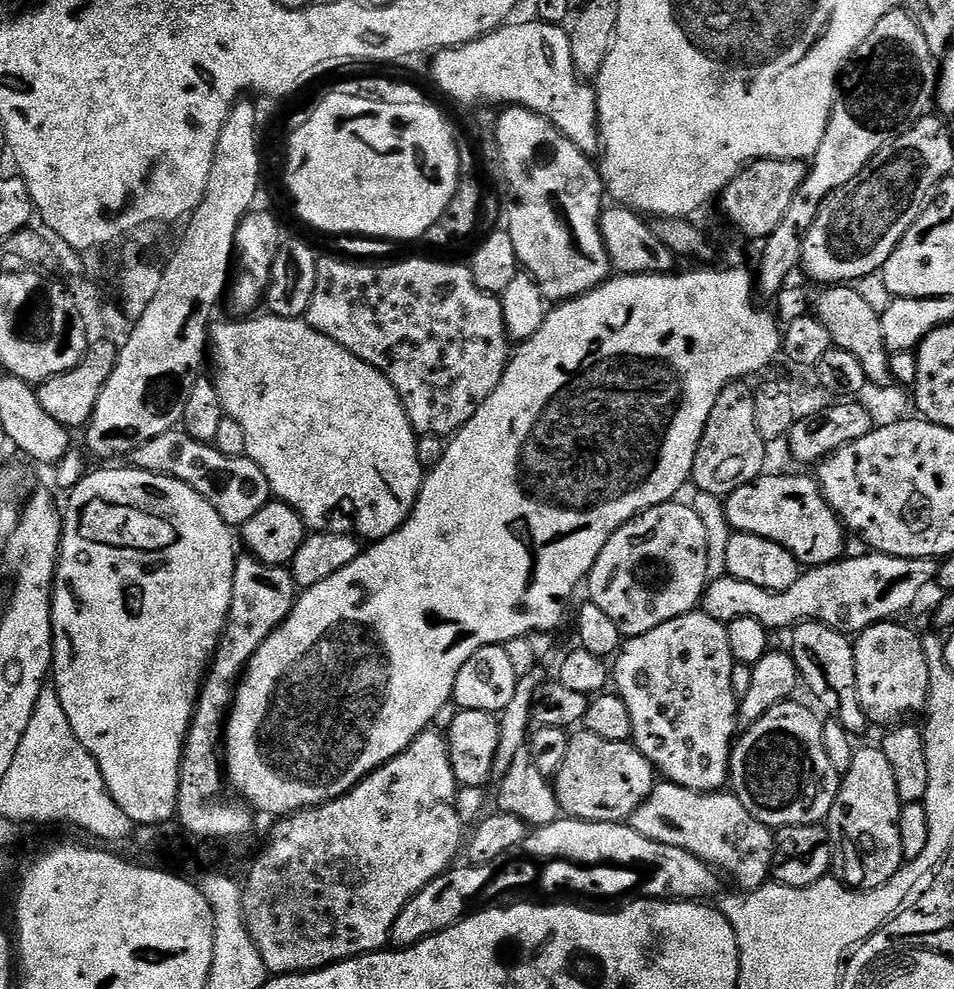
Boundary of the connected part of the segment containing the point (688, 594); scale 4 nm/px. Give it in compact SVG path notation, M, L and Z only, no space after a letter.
M680 503L659 504L623 524L606 542L586 577L587 599L598 606L614 626L618 626L621 637L641 636L646 630L654 630L654 626L662 626L662 622L685 616L701 603L704 589L710 583L706 529L702 527L702 518L698 518L691 503Z

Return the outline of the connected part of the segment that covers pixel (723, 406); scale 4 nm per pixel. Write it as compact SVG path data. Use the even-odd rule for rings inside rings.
M733 382L718 394L718 402L714 402L714 410L710 410L706 430L700 439L690 477L699 491L725 498L739 487L754 482L765 471L765 442L758 434L758 422L754 422L755 397L753 385L748 382Z

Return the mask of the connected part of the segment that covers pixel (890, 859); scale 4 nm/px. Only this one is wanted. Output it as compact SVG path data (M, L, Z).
M862 746L856 748L854 754L854 762L850 766L850 770L843 773L840 781L840 789L838 794L834 798L834 806L830 810L828 819L826 821L827 827L832 834L832 843L834 845L834 872L838 877L840 883L847 884L849 889L859 890L862 892L869 892L874 890L878 886L882 886L890 878L894 878L894 874L905 863L904 855L902 854L902 834L900 833L900 810L901 802L898 798L898 786L894 786L894 774L890 771L890 762L886 758L883 747L876 746L876 748L862 748Z

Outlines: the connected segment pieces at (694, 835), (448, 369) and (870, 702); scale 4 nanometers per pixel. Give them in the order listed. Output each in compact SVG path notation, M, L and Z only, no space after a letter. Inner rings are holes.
M660 782L646 802L634 810L630 823L642 838L678 846L678 850L694 854L694 858L706 862L725 877L733 876L744 887L741 889L762 888L769 883L776 845L773 829L758 822L731 791L694 792L677 784Z
M317 259L316 285L314 286L314 298L310 300L306 323L315 332L321 332L326 338L333 340L338 346L342 346L351 356L368 364L374 370L378 370L394 386L406 414L410 418L412 428L417 437L444 436L451 437L460 431L464 425L474 418L474 414L494 394L498 382L502 382L502 374L508 368L510 359L510 337L506 330L506 322L502 314L502 306L495 295L481 290L474 282L471 267L460 264L443 264L440 260L412 260L409 264L392 264L389 268L359 268L356 264L347 264L344 260Z
M885 622L870 626L855 637L858 702L868 716L869 725L895 726L911 712L923 713L928 707L930 666L926 662L923 639L915 636L904 622Z

